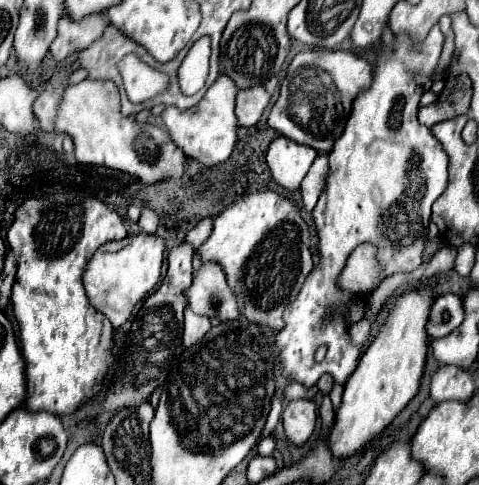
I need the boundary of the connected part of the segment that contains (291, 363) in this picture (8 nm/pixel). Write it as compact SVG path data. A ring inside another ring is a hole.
M434 25L428 37L420 43L412 43L404 33L394 37L390 47L382 47L378 51L378 61L374 69L372 85L358 93L352 103L352 113L348 117L346 129L342 137L334 143L328 153L328 175L322 195L314 207L314 223L320 239L320 263L314 267L296 301L292 301L284 309L284 329L276 333L276 343L280 345L280 363L282 375L302 383L304 387L312 387L324 373L330 373L336 383L346 383L346 379L354 373L358 365L358 357L362 345L354 345L350 339L350 325L341 315L341 309L354 300L360 300L356 295L342 291L336 287L336 279L342 273L348 255L362 243L370 243L376 247L376 259L382 267L382 277L394 275L398 271L414 271L422 265L422 249L428 239L430 225L430 209L432 203L444 193L448 185L448 155L432 135L428 127L418 121L418 103L424 93L422 85L414 81L414 75L424 75L432 78L440 53L444 47L444 33L438 25ZM320 345L328 345L328 353L322 363L314 361L314 353Z

